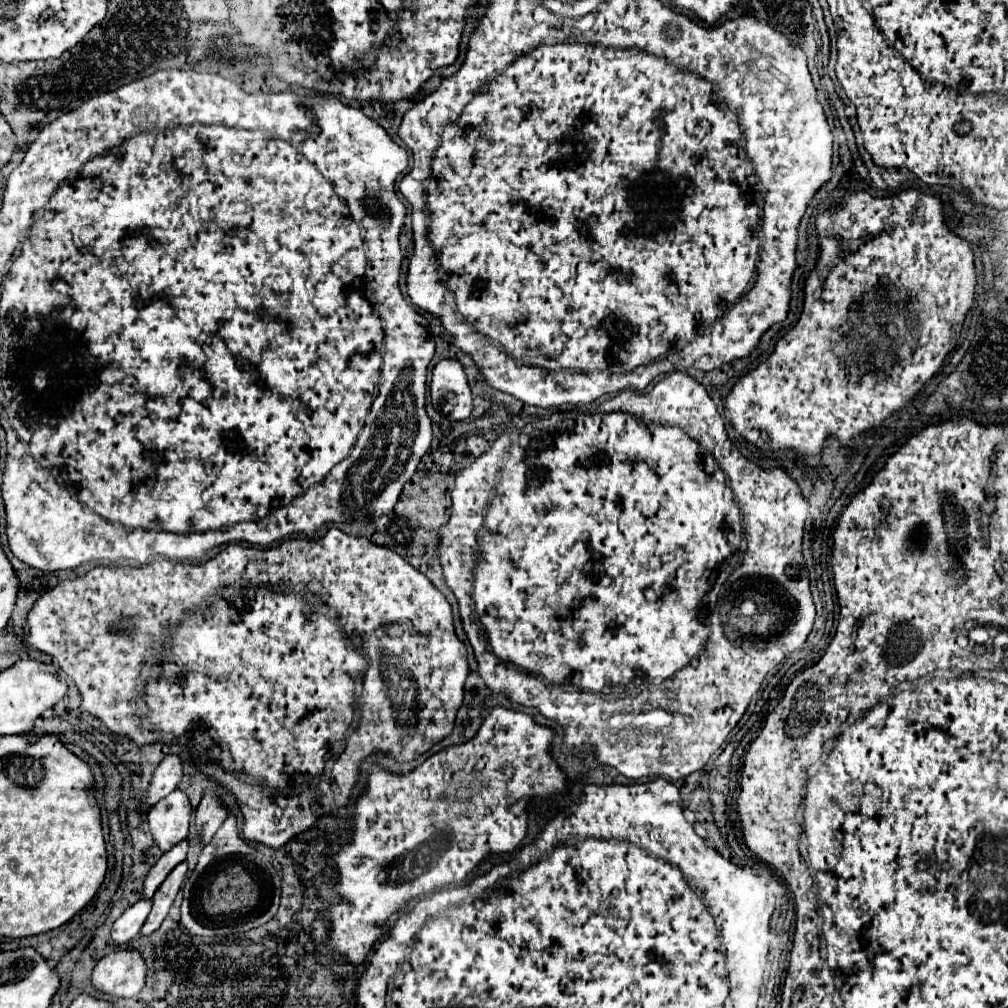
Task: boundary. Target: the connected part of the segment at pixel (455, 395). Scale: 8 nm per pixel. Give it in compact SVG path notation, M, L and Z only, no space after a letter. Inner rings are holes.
M445 358L437 362L429 392L435 410L451 420L465 420L471 414L471 388L465 368L457 358Z

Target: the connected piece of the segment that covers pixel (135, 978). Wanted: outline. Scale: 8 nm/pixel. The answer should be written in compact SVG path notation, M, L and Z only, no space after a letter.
M115 948L101 958L93 970L93 986L121 998L141 992L147 978L147 964L137 948Z

